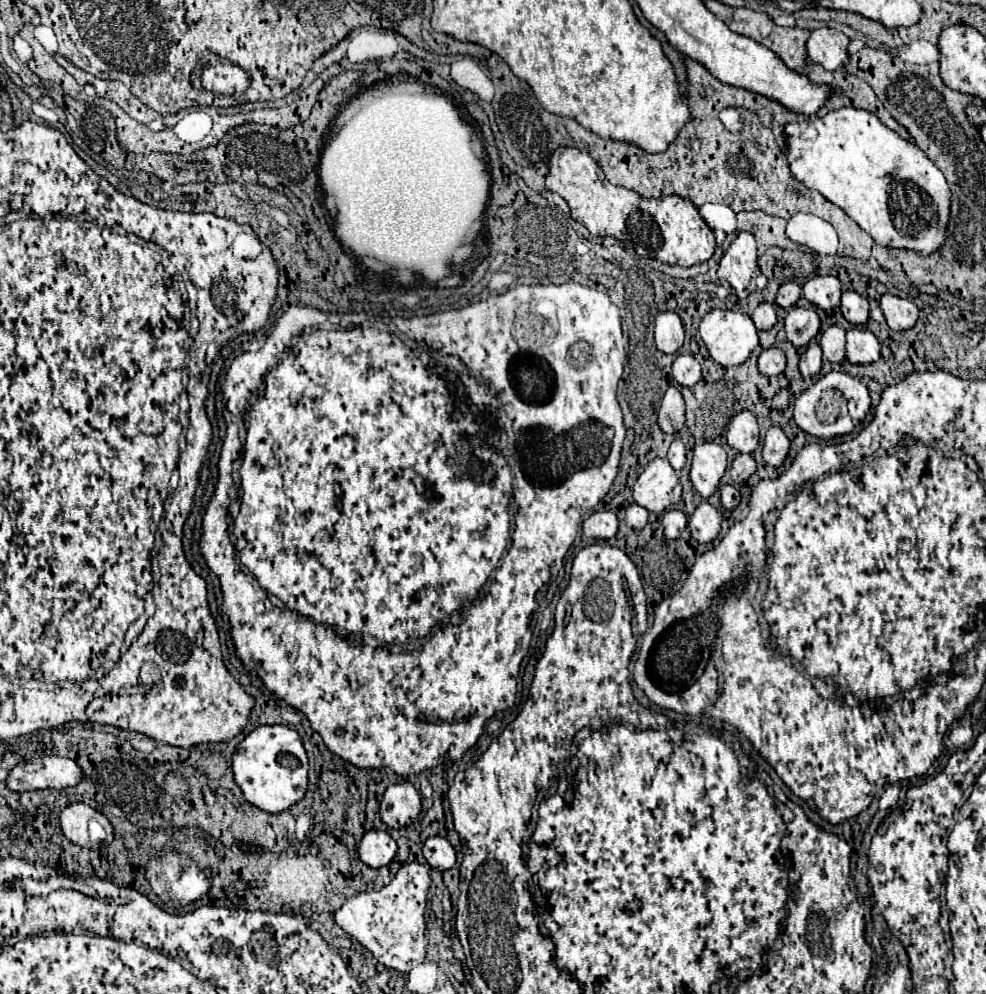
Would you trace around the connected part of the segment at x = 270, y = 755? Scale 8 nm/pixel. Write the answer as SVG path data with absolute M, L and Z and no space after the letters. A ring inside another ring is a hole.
M259 726L237 746L233 756L233 774L235 782L243 790L243 796L249 804L271 812L281 814L293 804L301 802L307 792L307 770L309 760L301 744L299 734L289 726Z

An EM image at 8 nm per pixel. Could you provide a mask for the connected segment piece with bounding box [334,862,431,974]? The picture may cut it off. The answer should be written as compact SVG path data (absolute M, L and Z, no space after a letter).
M419 862L405 864L383 890L363 892L357 898L347 900L335 912L335 921L363 948L367 948L377 962L385 964L385 968L407 974L425 960L425 906L429 886L431 876L427 866L421 866Z

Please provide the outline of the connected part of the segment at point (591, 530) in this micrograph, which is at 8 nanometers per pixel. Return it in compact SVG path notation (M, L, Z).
M595 512L583 522L583 534L595 540L609 540L617 534L619 520L613 512Z

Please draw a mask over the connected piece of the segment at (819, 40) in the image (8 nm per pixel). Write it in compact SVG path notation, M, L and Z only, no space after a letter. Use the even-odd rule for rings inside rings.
M819 28L811 32L811 38L807 40L807 52L813 62L819 62L825 70L837 70L841 68L849 54L849 38L835 30L835 28Z

